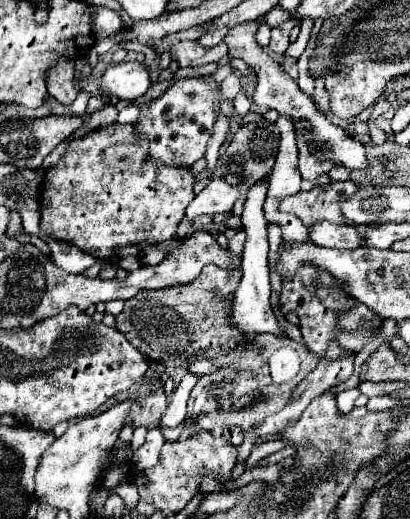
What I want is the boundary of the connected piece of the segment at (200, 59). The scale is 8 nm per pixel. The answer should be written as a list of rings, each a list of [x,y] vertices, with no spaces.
[[[164,38],[158,42],[150,44],[158,54],[170,52],[172,60],[176,60],[180,66],[204,66],[208,62],[218,62],[228,54],[228,46],[220,42],[214,48],[204,48],[196,40],[174,40],[174,38]]]

